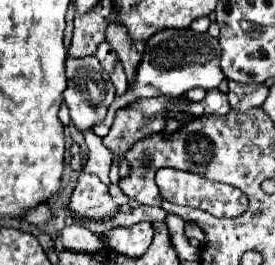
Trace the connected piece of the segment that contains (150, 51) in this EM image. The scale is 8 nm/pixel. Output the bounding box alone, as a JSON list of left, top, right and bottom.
[93,28,225,136]

